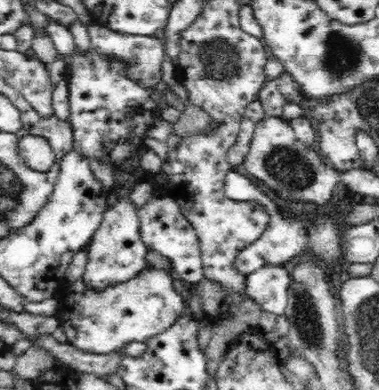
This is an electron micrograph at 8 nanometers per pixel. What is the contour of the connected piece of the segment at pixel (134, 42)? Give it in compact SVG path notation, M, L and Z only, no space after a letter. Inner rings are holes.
M96 20L87 26L91 45L95 46L103 55L113 56L125 62L127 68L127 76L141 80L145 86L155 86L161 81L161 63L163 63L164 44L159 37L150 37L137 34L123 34L110 29L106 24L102 24Z

